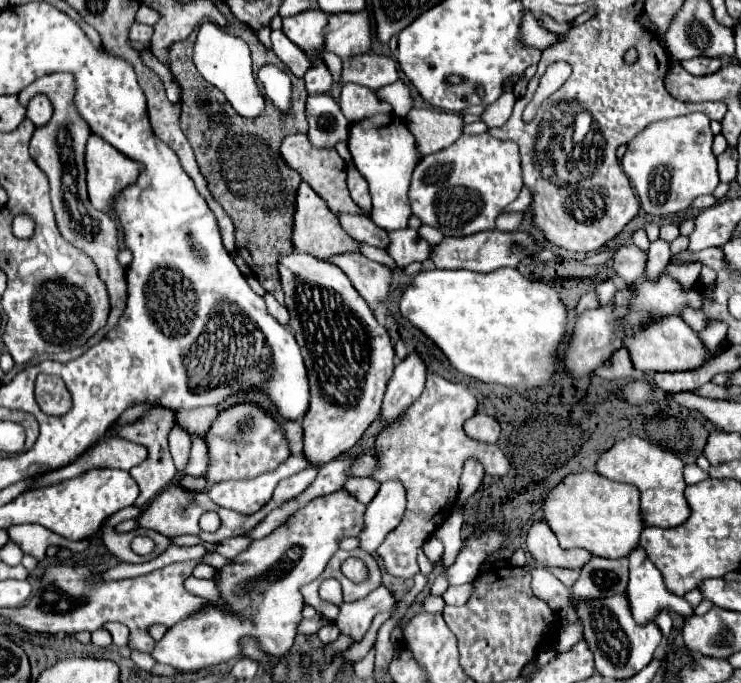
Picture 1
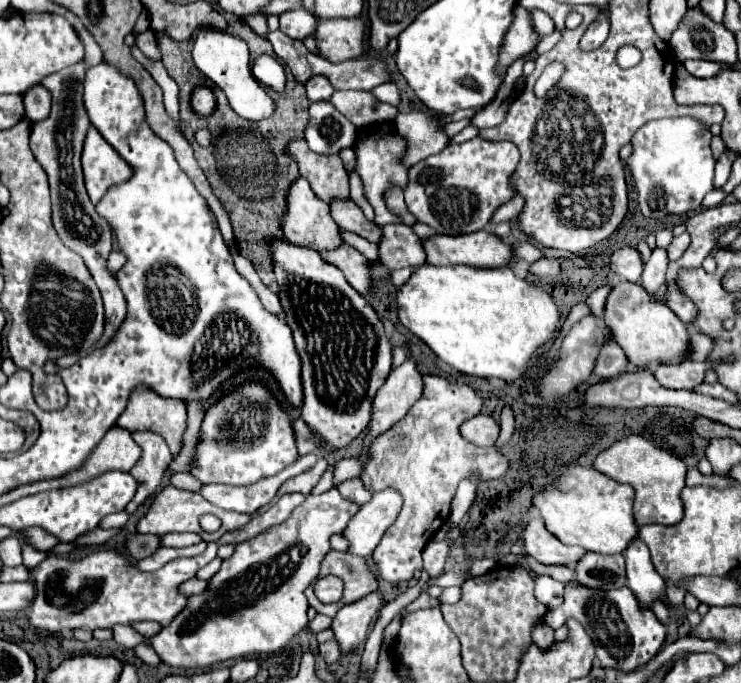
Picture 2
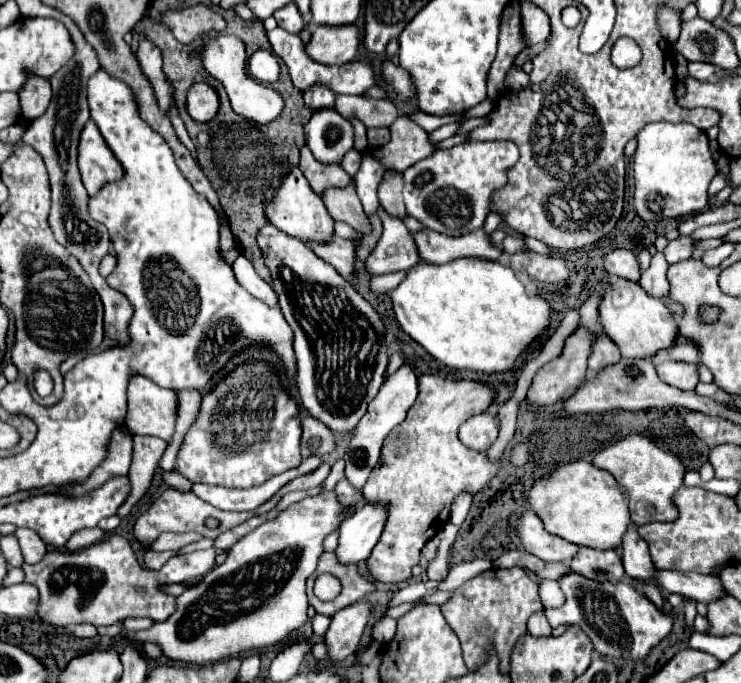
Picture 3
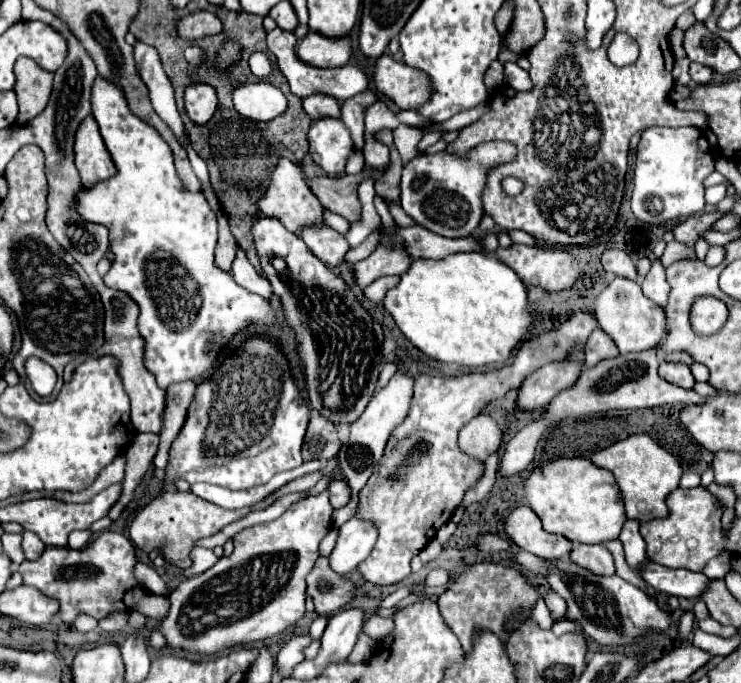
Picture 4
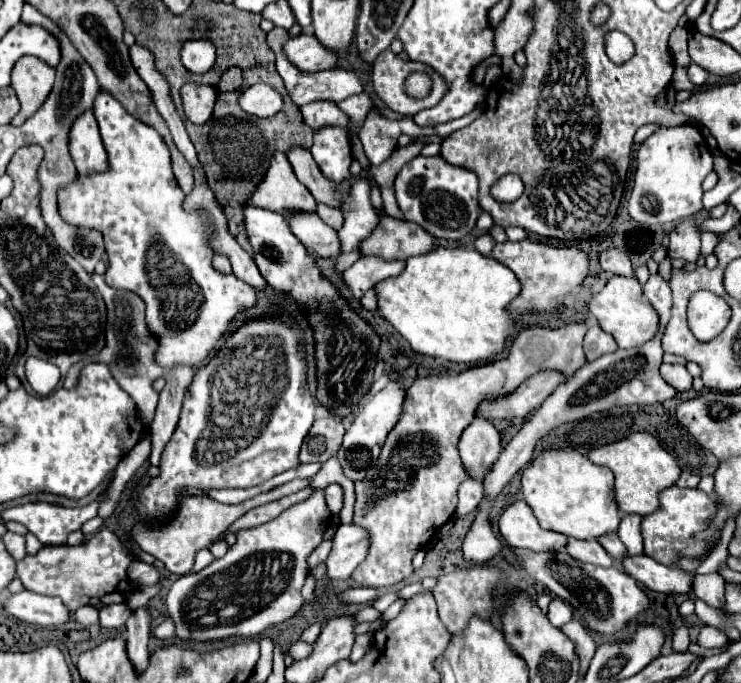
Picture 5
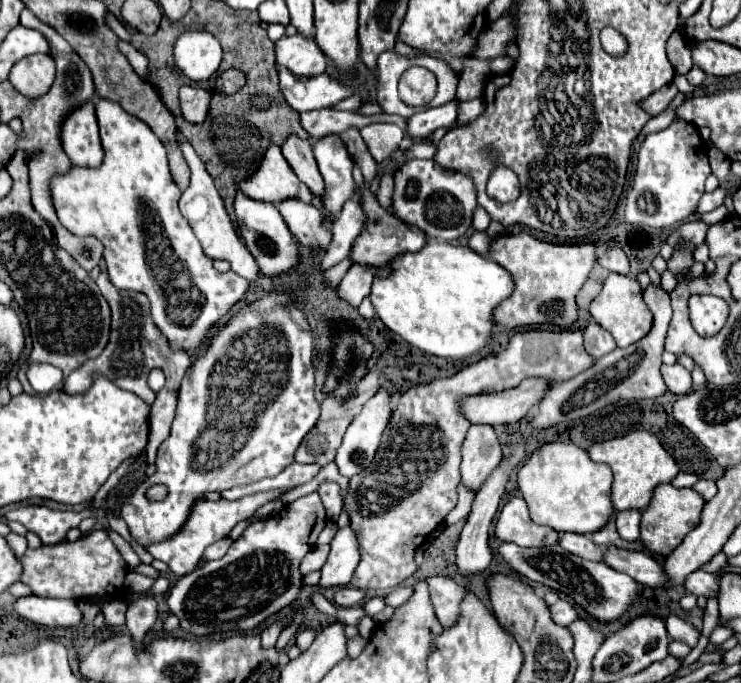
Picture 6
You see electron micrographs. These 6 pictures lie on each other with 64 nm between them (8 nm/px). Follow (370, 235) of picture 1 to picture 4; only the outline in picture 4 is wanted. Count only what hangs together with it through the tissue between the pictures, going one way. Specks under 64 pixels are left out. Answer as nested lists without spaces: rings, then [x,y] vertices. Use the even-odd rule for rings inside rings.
[[[360,174],[356,176],[346,176],[340,180],[328,180],[322,178],[322,182],[310,182],[308,186],[312,186],[312,192],[318,196],[318,200],[322,202],[322,206],[334,214],[340,214],[342,218],[346,218],[348,222],[358,222],[360,220],[360,202],[358,202],[358,182],[360,182]]]

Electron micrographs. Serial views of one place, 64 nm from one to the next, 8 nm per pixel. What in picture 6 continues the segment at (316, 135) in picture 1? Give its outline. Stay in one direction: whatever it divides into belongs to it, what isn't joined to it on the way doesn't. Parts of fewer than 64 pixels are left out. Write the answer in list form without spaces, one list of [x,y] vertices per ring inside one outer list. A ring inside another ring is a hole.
[[[328,134],[316,140],[314,158],[326,182],[326,198],[322,202],[326,210],[330,210],[336,216],[338,210],[342,208],[342,202],[350,198],[350,190],[354,190],[354,178],[352,178],[354,162],[338,134]]]

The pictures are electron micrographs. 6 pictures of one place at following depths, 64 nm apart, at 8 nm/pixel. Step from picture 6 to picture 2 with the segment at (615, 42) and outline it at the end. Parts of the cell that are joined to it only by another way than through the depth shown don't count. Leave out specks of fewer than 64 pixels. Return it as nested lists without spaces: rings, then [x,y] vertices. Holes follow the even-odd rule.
[[[622,46],[622,48],[618,50],[618,56],[616,56],[616,60],[618,60],[618,64],[620,64],[622,68],[636,66],[636,64],[640,62],[640,58],[642,58],[642,54],[640,54],[640,50],[634,48],[634,46]]]

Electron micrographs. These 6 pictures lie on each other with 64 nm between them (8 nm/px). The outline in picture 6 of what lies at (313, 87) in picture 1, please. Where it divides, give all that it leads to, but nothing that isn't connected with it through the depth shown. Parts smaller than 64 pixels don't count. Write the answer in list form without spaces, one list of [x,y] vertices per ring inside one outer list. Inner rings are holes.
[[[320,108],[320,110],[310,110],[300,114],[302,128],[312,134],[314,140],[326,136],[326,134],[342,134],[348,128],[362,128],[366,124],[376,122],[397,124],[404,133],[407,131],[406,119],[398,115],[382,113],[374,116],[364,116],[352,114],[352,112],[340,112],[334,108]]]

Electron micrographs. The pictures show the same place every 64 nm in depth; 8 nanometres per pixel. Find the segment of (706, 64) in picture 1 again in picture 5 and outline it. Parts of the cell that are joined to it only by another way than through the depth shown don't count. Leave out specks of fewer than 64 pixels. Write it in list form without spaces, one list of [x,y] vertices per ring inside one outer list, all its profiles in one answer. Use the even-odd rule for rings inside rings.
[[[690,64],[690,66],[688,66],[688,78],[690,78],[696,86],[702,86],[702,84],[706,82],[706,78],[708,78],[708,72],[706,72],[704,68],[700,68],[698,64]]]

